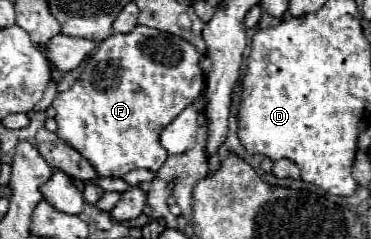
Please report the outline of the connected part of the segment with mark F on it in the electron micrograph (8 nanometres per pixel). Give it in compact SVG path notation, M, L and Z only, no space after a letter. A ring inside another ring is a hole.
M136 26L128 34L108 36L88 58L80 78L66 92L58 92L52 102L56 108L58 138L80 152L94 166L98 176L122 178L136 168L158 170L168 158L168 152L154 152L154 128L166 128L188 104L200 96L204 88L204 74L198 62L200 54L190 42L148 26Z

